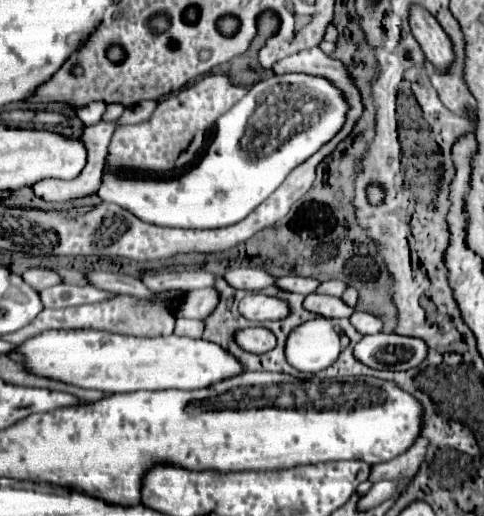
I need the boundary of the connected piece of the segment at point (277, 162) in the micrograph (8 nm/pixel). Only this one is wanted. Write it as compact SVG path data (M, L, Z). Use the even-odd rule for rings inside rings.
M288 73L260 79L226 115L218 117L212 143L202 161L188 173L168 181L104 173L98 197L162 227L212 229L234 225L274 193L294 167L340 131L346 111L348 105L340 91L322 77ZM290 101L294 107L288 107ZM300 101L316 101L316 107L302 113Z

